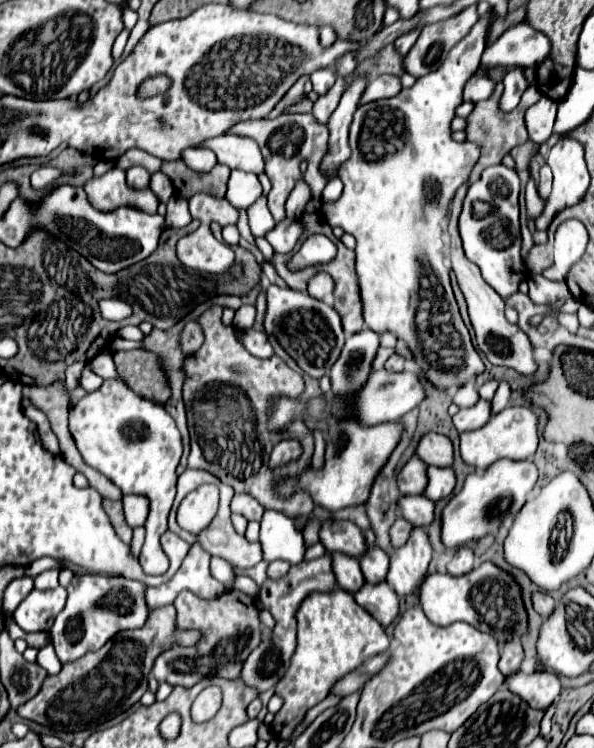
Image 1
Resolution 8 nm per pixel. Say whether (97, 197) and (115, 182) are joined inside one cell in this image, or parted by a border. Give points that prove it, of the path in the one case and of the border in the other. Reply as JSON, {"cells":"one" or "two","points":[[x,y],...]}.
{"cells":"one","points":[[105,188]]}

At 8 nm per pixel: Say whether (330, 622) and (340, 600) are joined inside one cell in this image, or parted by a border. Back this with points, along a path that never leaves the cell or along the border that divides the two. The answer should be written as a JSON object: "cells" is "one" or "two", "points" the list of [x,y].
{"cells":"one","points":[[337,612]]}

